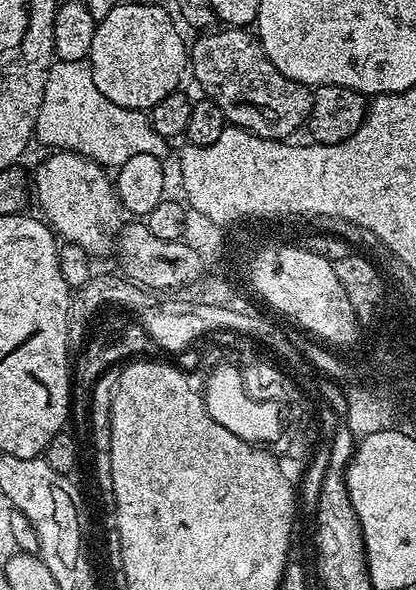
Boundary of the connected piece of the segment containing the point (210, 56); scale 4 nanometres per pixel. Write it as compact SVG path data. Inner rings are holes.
M215 27L204 32L189 49L189 69L199 80L199 85L204 89L204 94L209 95L210 100L221 107L221 111L227 116L228 122L236 129L244 129L246 133L252 133L263 137L266 141L283 141L291 139L295 132L306 126L307 118L311 115L315 94L312 86L302 85L299 81L289 79L273 67L273 63L265 55L265 51L259 45L258 36L254 32L243 27Z

